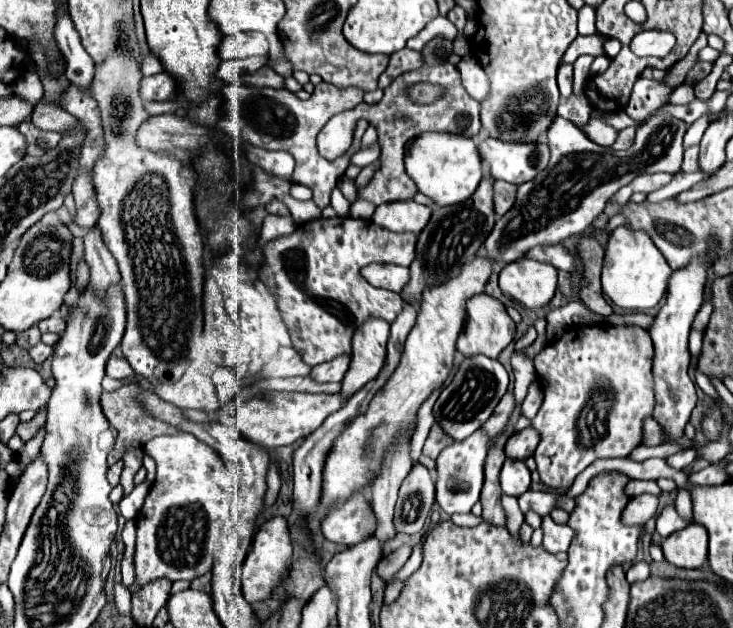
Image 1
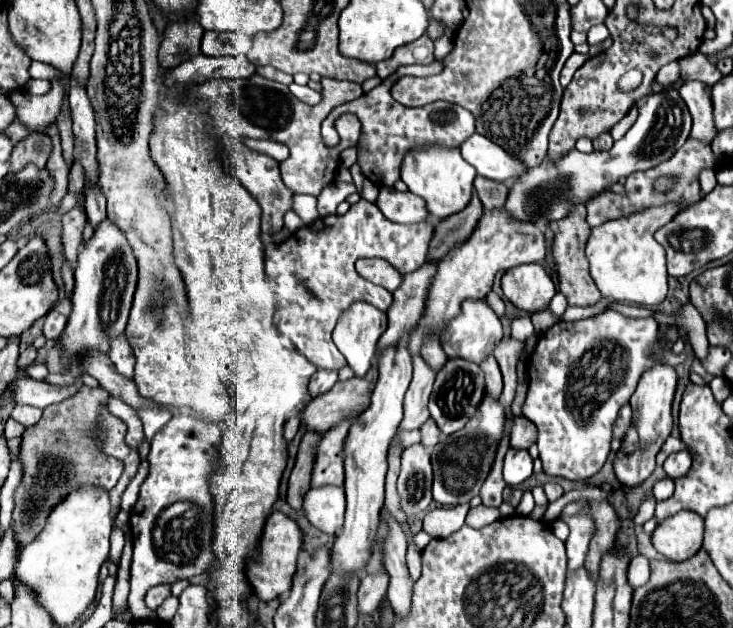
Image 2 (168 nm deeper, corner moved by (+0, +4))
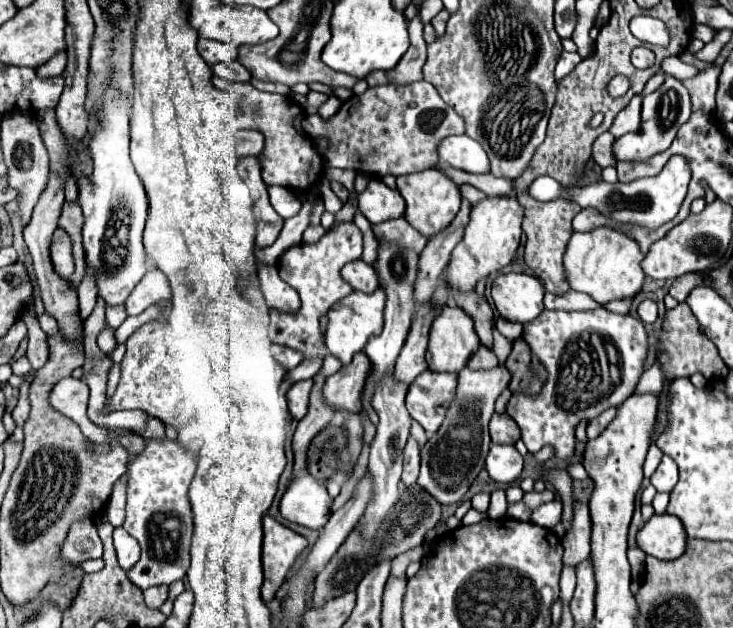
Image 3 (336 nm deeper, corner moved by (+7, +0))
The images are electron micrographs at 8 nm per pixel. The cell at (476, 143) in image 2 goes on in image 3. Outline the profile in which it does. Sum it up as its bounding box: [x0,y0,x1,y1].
[438,135,490,173]

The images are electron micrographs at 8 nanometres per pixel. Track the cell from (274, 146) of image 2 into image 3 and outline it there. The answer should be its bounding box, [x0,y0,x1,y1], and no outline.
[236,129,264,157]

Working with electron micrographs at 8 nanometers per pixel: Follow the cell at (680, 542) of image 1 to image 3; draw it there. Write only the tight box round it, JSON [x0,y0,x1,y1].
[636,515,686,559]

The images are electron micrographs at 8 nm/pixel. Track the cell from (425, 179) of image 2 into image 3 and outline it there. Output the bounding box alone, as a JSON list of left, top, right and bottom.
[396,167,460,239]

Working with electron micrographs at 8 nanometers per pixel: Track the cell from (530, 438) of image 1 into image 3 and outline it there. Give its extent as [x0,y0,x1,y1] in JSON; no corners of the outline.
[490,413,520,445]

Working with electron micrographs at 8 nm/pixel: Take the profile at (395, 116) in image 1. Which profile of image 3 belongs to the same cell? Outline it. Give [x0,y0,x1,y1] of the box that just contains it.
[304,81,464,179]

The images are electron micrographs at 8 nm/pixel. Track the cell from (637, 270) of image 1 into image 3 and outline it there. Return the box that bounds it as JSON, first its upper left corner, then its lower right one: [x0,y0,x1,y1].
[564,227,646,305]

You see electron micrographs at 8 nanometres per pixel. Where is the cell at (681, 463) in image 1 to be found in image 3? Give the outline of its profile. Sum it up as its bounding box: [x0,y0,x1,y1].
[650,455,678,493]

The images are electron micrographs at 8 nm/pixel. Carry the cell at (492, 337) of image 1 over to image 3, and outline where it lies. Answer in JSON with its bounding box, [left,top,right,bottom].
[426,307,480,373]

